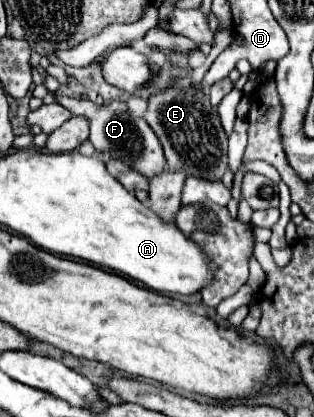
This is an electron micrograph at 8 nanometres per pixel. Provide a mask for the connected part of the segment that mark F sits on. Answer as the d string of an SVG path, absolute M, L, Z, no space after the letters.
M67 98L67 106L65 108L71 114L85 114L89 118L89 122L91 122L89 140L95 146L97 152L109 152L111 158L129 164L135 172L143 174L149 180L153 176L157 176L161 170L165 170L167 162L165 162L163 148L161 148L155 132L147 126L147 122L143 118L133 116L123 100L113 100L109 104L95 104L91 100Z

